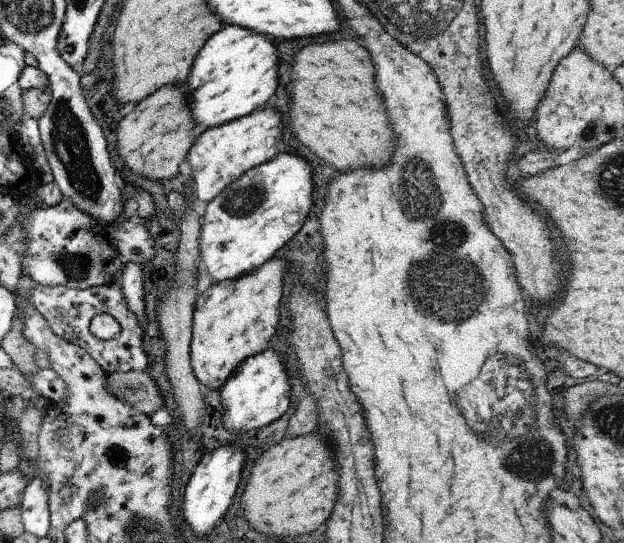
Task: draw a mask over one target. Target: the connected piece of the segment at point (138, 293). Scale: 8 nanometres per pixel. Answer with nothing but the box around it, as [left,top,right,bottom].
[119,263,148,327]

